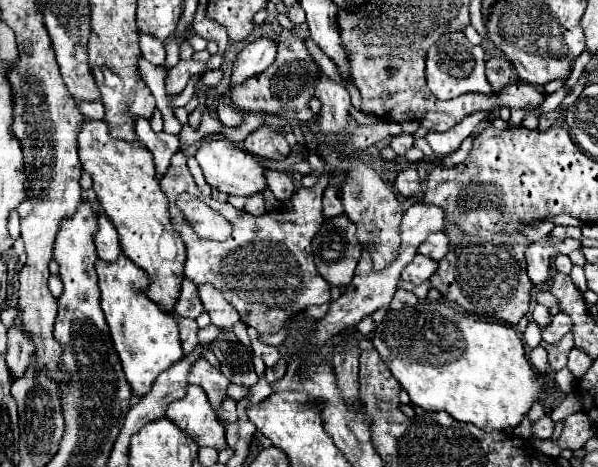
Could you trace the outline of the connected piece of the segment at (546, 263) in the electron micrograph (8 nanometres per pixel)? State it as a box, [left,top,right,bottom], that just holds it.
[527,237,581,287]

